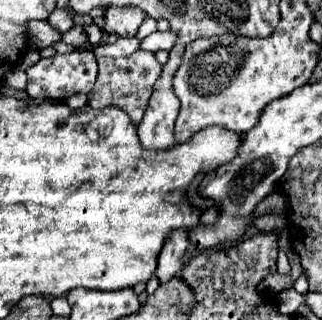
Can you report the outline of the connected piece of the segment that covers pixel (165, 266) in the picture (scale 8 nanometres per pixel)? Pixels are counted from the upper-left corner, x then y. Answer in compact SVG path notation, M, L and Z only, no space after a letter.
M174 231L170 237L170 241L164 243L160 257L158 257L158 269L156 269L156 277L160 279L160 283L166 283L168 279L180 275L182 267L184 267L184 253L190 245L190 237L186 231Z

